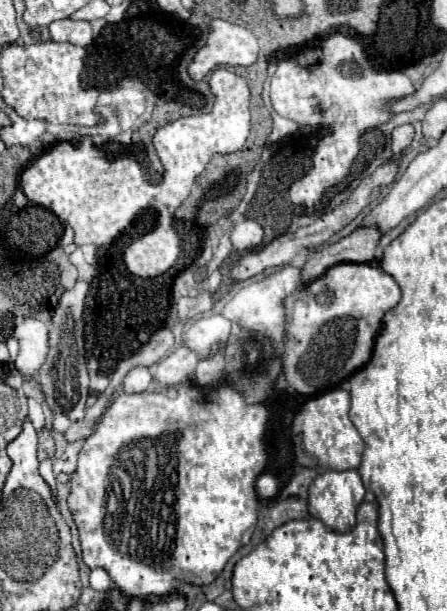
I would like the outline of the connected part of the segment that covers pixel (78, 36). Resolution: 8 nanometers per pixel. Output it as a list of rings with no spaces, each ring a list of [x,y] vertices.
[[[73,19],[53,21],[49,25],[49,35],[51,41],[57,43],[73,43],[81,47],[89,47],[93,43],[93,31],[87,21],[73,21]]]

